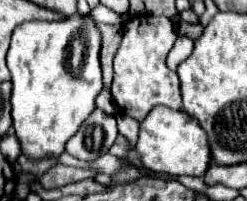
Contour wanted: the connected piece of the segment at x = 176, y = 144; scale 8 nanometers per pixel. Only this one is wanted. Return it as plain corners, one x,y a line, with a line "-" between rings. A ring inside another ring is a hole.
155,106
155,110
151,110
151,114
147,114
147,118
141,122
135,152
139,154
139,160
145,168
179,176
203,176
211,162
207,134
199,126
199,122
195,118
189,118
189,114
185,114
183,110
171,110
167,106

